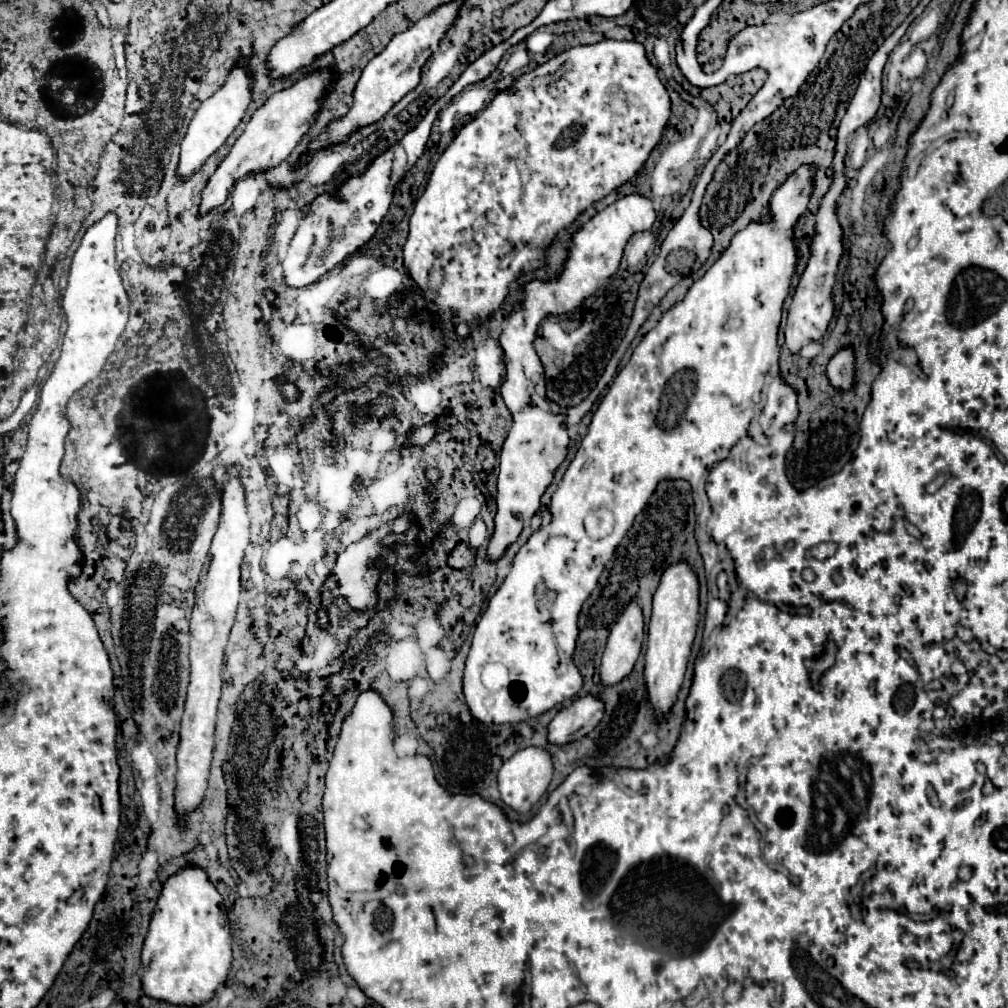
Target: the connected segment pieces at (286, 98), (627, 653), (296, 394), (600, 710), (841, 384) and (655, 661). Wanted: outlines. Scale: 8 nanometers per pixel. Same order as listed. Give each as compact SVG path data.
M318 68L310 74L304 74L300 80L296 80L290 88L284 88L280 92L274 92L250 118L248 126L244 128L242 136L232 146L230 154L220 162L218 170L208 180L204 192L202 192L202 204L200 214L210 212L212 208L224 204L228 190L232 184L250 174L250 172L262 172L272 166L278 166L282 160L288 158L288 154L294 150L294 146L302 140L302 136L310 130L310 126L316 122L318 112L322 110L322 100L328 96L328 92L334 88L334 84L340 80L340 72L330 68Z
M630 602L608 636L608 644L600 666L600 676L604 684L616 684L630 674L636 658L640 656L642 640L644 640L642 608L636 602Z
M284 374L278 376L276 382L278 382L278 392L280 392L280 396L282 396L286 402L296 402L296 400L300 400L300 390L298 390L298 386L296 386L294 382L290 382Z
M584 694L576 698L570 706L562 708L554 720L548 724L548 740L554 744L574 742L590 728L594 728L604 716L604 704L594 694Z
M852 346L838 350L826 366L826 376L832 388L850 392L856 386L856 352Z
M678 560L676 564L668 564L662 572L660 584L654 592L652 618L648 624L644 680L648 686L648 702L654 706L658 720L662 720L664 714L670 710L682 686L686 662L696 636L696 626L698 626L698 576L690 562Z

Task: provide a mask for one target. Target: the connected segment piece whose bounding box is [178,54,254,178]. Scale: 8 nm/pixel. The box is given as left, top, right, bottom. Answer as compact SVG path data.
M254 54L238 56L236 62L234 62L234 66L232 66L232 70L230 70L228 76L226 76L226 82L224 82L210 98L206 98L206 100L198 106L198 110L196 110L196 114L194 114L190 126L188 126L188 132L186 132L184 140L182 140L180 166L178 166L178 174L180 174L180 176L188 178L194 170L198 170L198 168L204 164L204 160L206 160L210 154L214 154L214 152L226 142L226 138L232 134L232 130L234 130L234 128L240 124L240 120L244 118L246 108L248 108L248 104L252 102L254 76L252 76L250 66L248 66L252 56L254 56Z

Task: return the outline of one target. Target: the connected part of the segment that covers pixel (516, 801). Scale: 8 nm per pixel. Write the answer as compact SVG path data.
M528 746L518 750L512 758L508 758L502 768L498 770L498 790L504 804L508 804L516 812L528 812L534 802L540 800L540 796L548 790L548 784L552 780L552 756L548 750L538 746Z

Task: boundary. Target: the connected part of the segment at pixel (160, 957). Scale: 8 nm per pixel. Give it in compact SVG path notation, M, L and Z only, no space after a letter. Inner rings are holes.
M186 866L178 870L164 882L144 938L144 992L170 1004L198 1006L210 1000L216 986L226 980L230 962L230 922L224 918L220 892L204 868Z

